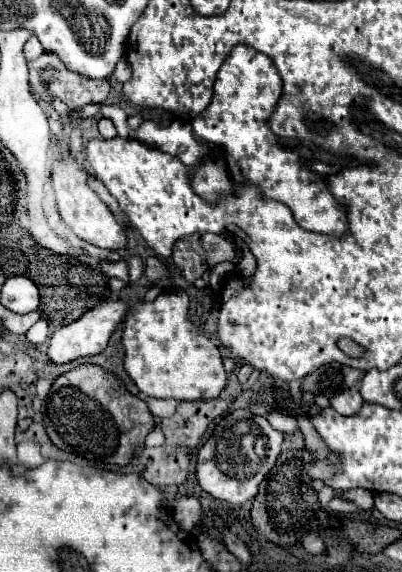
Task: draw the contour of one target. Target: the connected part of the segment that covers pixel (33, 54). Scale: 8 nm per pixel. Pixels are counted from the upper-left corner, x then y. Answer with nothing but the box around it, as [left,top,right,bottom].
[26,35,44,61]

